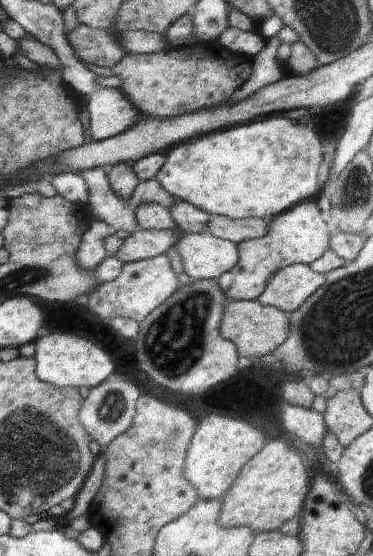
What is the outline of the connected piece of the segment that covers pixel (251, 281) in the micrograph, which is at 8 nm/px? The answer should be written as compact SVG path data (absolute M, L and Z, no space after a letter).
M299 202L286 212L271 218L266 234L260 238L246 239L237 243L240 254L234 268L217 278L219 287L234 301L257 300L268 281L286 266L294 263L309 265L329 249L331 234L322 219L316 202Z

